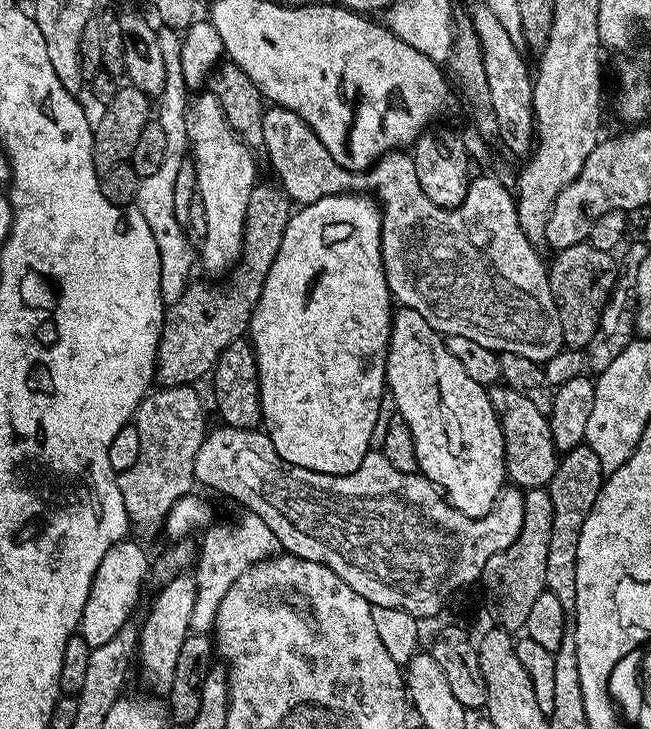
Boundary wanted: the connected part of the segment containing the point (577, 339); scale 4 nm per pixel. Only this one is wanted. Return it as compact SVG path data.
M588 241L576 243L574 246L561 248L553 256L554 260L549 261L548 285L550 286L551 296L554 298L555 308L558 309L558 318L562 325L563 340L567 347L583 349L587 347L590 338L599 335L601 315L604 307L616 287L616 282L620 276L618 262L614 256L597 247Z

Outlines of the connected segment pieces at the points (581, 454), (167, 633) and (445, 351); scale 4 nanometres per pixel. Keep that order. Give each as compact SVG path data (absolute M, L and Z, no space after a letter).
M582 443L559 457L554 478L546 489L554 506L554 526L550 530L550 546L546 550L544 587L554 594L554 598L558 598L558 602L562 602L562 610L566 610L569 618L576 614L578 538L582 534L582 522L586 522L586 514L590 514L605 479L606 474L602 470L602 462L598 462L598 454L594 454L588 444Z
M188 574L173 576L163 585L164 588L152 604L148 617L138 628L138 668L140 676L160 694L166 694L174 682L174 670L178 667L178 654L182 651L182 642L192 632L191 615L194 614L196 586L193 577Z
M397 307L392 314L392 333L388 339L386 388L396 403L396 411L410 426L414 438L416 466L443 495L447 503L475 520L487 514L506 487L508 464L504 460L504 435L494 406L488 397L488 388L474 382L466 374L466 366L450 354L445 337L430 326L418 310Z

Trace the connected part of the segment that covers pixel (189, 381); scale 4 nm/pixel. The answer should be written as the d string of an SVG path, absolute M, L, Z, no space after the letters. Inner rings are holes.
M264 182L257 183L256 189L250 194L250 202L246 206L246 226L244 227L244 249L240 251L240 262L232 269L230 275L227 277L225 288L207 288L204 284L193 283L184 293L182 298L178 298L178 302L174 302L165 311L164 325L160 331L160 345L156 351L156 374L155 379L158 381L160 388L183 388L185 386L195 385L195 380L200 380L209 375L212 369L216 366L216 359L222 354L222 350L226 350L226 346L230 346L230 342L241 339L249 331L252 323L252 315L258 306L258 298L262 298L262 286L266 286L266 274L270 274L270 266L274 266L274 258L278 258L278 250L282 246L282 234L286 230L288 220L291 218L294 211L293 201L288 199L287 194L284 193L283 188L277 186L275 183L264 184Z

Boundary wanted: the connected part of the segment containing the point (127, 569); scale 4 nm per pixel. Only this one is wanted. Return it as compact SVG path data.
M125 538L106 550L106 556L102 558L96 573L78 629L79 635L84 636L86 642L93 646L110 642L110 638L114 638L114 634L118 634L118 630L129 623L128 612L135 610L136 595L143 590L144 579L150 576L150 560L148 564L147 554L132 538Z

